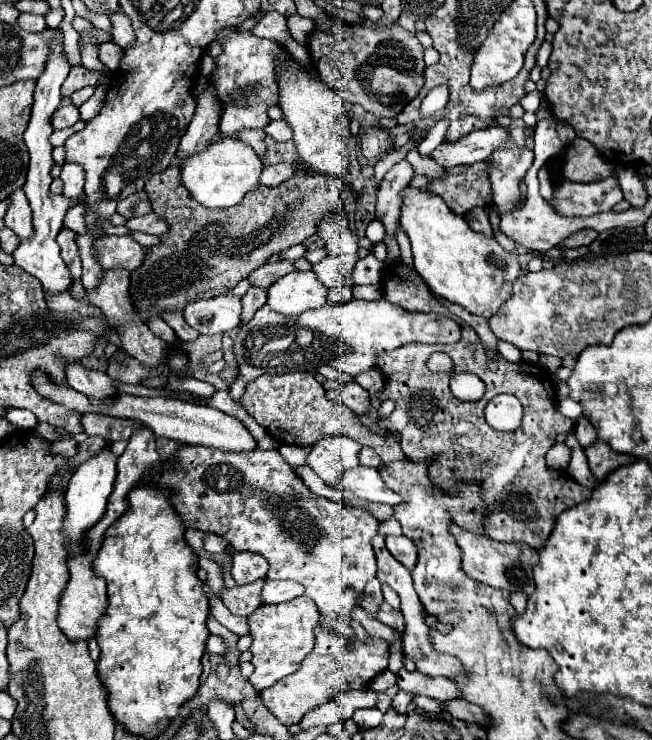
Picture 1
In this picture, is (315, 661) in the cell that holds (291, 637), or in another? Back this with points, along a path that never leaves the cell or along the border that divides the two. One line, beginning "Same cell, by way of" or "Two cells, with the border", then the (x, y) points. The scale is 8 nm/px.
Two cells, with the border (260, 694), (265, 689), (272, 687), (279, 679), (299, 670), (303, 659), (314, 649), (316, 643), (315, 631), (320, 626)

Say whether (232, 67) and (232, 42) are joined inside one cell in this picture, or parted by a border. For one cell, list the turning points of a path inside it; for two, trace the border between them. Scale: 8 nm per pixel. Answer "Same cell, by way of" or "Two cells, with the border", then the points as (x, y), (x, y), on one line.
Same cell, by way of (232, 55)

